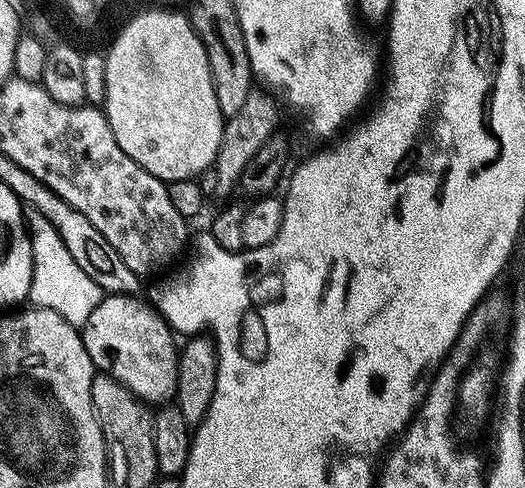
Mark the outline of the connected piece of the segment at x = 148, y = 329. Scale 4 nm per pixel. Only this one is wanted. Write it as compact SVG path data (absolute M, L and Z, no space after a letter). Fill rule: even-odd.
M126 294L104 295L98 307L90 311L90 319L86 319L82 334L85 349L99 372L122 383L122 387L131 391L139 401L157 407L163 401L171 402L176 396L180 355L174 330L147 300L142 300L139 296Z

